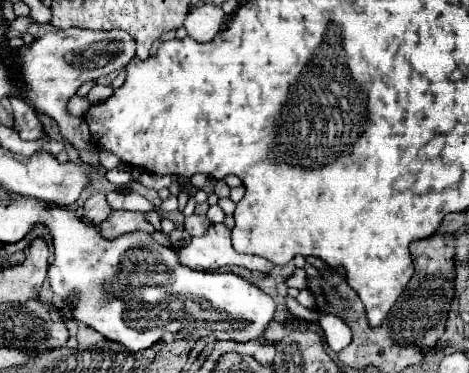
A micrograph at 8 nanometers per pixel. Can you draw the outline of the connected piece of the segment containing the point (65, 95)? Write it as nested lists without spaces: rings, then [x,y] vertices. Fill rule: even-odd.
[[[66,29],[66,31],[50,31],[44,37],[36,39],[30,47],[22,47],[18,51],[20,75],[24,81],[22,99],[40,113],[50,115],[64,135],[64,139],[76,149],[92,149],[90,131],[84,119],[78,119],[68,113],[66,103],[76,95],[80,85],[92,79],[100,79],[108,73],[120,71],[134,59],[136,45],[134,39],[126,31],[82,31],[82,29]]]

